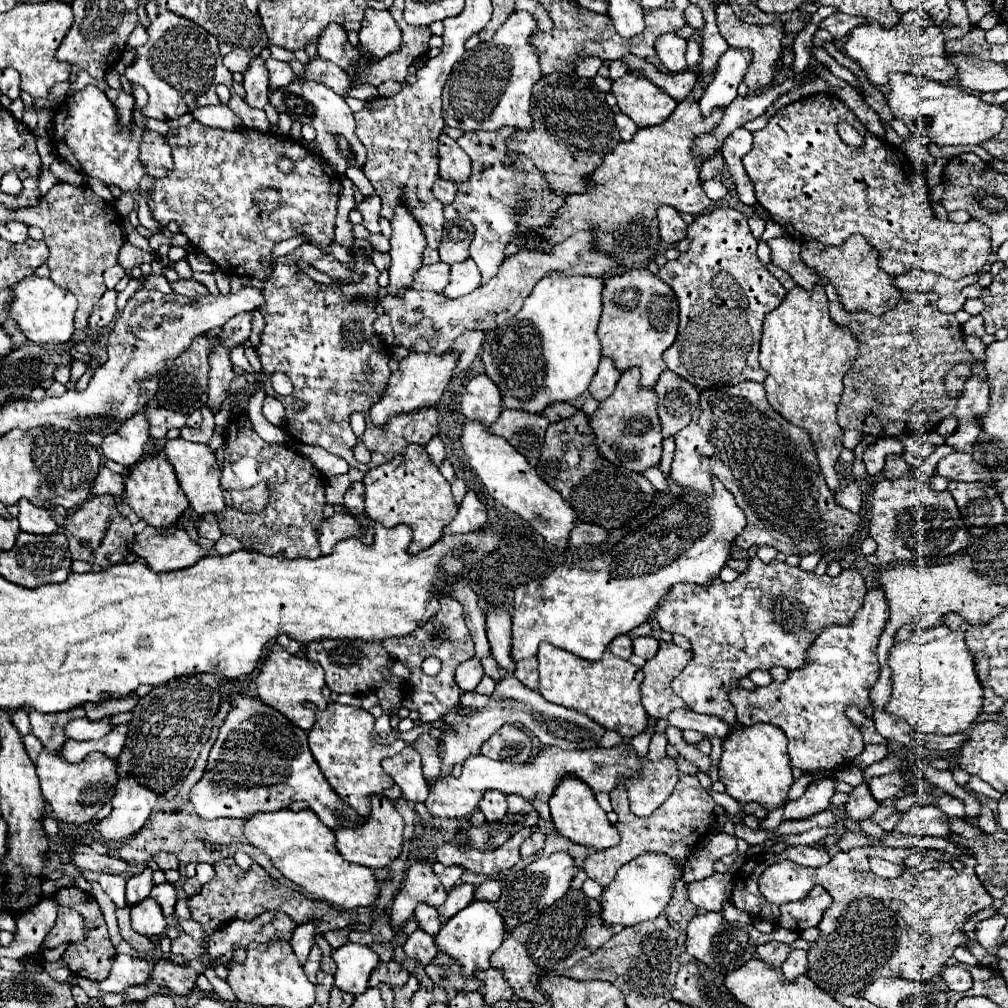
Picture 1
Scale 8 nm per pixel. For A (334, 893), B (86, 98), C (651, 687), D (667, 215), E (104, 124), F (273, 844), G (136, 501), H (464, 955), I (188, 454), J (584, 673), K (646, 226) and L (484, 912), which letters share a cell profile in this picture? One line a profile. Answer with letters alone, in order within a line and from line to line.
A F
B E
C
D
G
H L
I
J
K

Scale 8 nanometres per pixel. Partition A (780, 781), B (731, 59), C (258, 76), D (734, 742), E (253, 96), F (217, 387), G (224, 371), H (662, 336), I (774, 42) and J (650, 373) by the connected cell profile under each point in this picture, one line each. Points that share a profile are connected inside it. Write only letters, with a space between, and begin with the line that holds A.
A D
B
C E
F G
H J
I

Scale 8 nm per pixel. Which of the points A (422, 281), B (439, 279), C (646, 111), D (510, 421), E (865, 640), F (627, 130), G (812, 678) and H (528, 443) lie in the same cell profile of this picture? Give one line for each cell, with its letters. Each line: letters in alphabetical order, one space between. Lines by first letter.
A B
C
D H
E G
F

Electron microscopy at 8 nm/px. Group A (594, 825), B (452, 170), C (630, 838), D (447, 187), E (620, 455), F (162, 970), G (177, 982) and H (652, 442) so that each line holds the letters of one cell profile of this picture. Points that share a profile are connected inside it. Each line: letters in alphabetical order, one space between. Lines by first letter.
A
B
C
D
E H
F G

